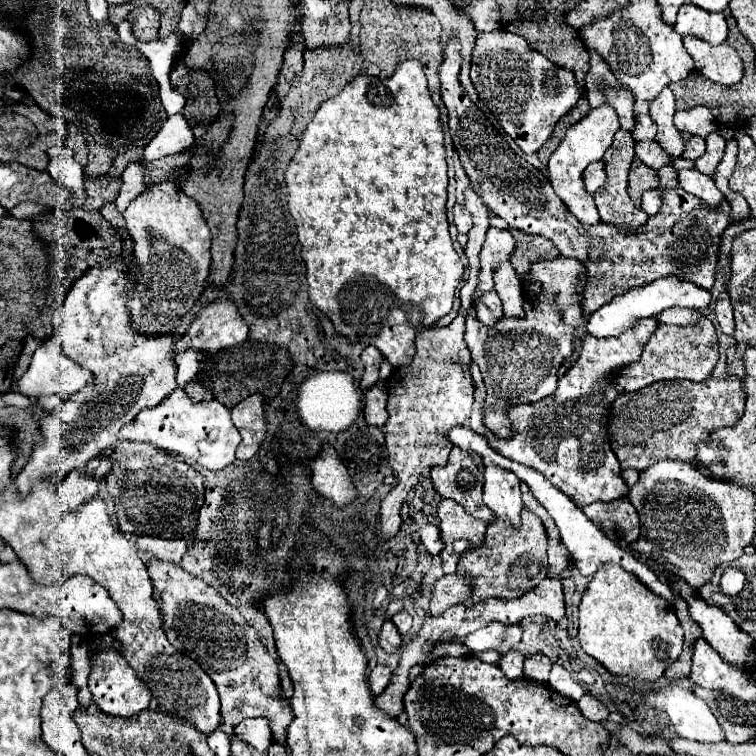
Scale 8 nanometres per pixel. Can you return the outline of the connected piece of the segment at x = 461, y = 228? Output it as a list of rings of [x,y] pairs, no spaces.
[[[455,203],[455,207],[453,207],[453,219],[455,219],[455,227],[457,227],[459,233],[467,233],[473,225],[469,211],[459,203]]]

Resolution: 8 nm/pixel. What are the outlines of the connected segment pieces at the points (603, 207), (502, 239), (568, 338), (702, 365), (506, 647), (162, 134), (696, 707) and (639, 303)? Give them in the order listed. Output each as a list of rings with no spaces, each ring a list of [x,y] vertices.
[[[619,129],[619,131],[615,133],[613,143],[611,143],[611,147],[607,149],[607,153],[605,153],[605,157],[603,157],[607,181],[605,181],[603,187],[593,195],[595,205],[597,205],[597,209],[599,209],[599,215],[601,215],[601,221],[603,221],[603,223],[611,223],[611,225],[619,227],[621,231],[639,229],[639,227],[645,225],[645,221],[649,219],[649,217],[645,215],[645,211],[643,211],[641,207],[637,207],[637,205],[631,201],[629,193],[627,193],[627,175],[629,175],[631,161],[633,161],[633,157],[635,157],[633,145],[635,145],[635,141],[633,141],[633,137],[631,137],[627,131]]]
[[[491,227],[487,231],[487,239],[485,239],[481,255],[479,255],[481,271],[479,271],[477,289],[473,293],[473,303],[477,299],[481,299],[481,295],[485,295],[493,289],[493,271],[499,267],[499,263],[509,261],[513,249],[515,249],[515,239],[507,229]]]
[[[559,255],[557,259],[541,259],[533,263],[531,277],[543,283],[543,291],[537,297],[525,293],[525,317],[511,319],[505,317],[497,321],[495,327],[483,325],[477,317],[469,315],[469,329],[465,333],[467,347],[471,351],[471,361],[479,365],[485,387],[485,427],[499,439],[511,439],[513,427],[507,417],[511,405],[535,403],[553,395],[557,389],[557,369],[573,353],[573,331],[585,323],[579,303],[579,277],[585,267],[577,259]]]
[[[701,317],[697,323],[687,327],[659,325],[657,331],[653,331],[653,335],[649,337],[645,351],[641,353],[641,359],[637,363],[631,363],[629,367],[617,369],[611,383],[617,387],[617,393],[623,391],[629,393],[667,379],[703,381],[713,373],[717,361],[719,361],[719,341],[715,335],[715,325],[711,323],[709,317]]]
[[[516,624],[509,626],[509,631],[505,634],[505,639],[503,639],[503,643],[495,649],[495,651],[499,651],[501,655],[505,655],[507,651],[511,651],[511,649],[515,649],[522,637],[522,629],[518,627]]]
[[[183,115],[169,117],[159,133],[145,147],[145,161],[153,161],[155,153],[185,153],[193,147],[193,131]]]
[[[669,685],[669,687],[663,687],[657,693],[647,693],[643,699],[645,699],[645,703],[649,707],[657,707],[657,709],[665,711],[671,717],[671,729],[679,737],[689,739],[689,741],[699,741],[699,743],[719,743],[719,741],[725,741],[725,731],[719,727],[715,715],[703,703],[703,699],[699,699],[693,691],[677,687],[677,685]]]
[[[665,277],[643,285],[643,287],[635,287],[625,295],[615,297],[611,303],[605,303],[603,307],[599,307],[595,313],[591,313],[587,317],[585,329],[587,333],[595,335],[595,337],[611,337],[611,335],[621,335],[625,333],[629,327],[633,327],[633,323],[640,318],[653,317],[657,313],[661,313],[663,309],[669,307],[689,307],[689,309],[701,309],[705,311],[711,303],[711,293],[703,291],[701,287],[697,287],[695,283],[689,281],[681,281],[677,277]]]

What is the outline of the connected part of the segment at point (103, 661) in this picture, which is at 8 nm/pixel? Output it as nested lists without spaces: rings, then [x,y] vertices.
[[[103,645],[103,649],[99,653],[95,653],[95,667],[89,675],[89,689],[91,689],[93,701],[97,703],[97,707],[113,717],[133,717],[139,711],[147,709],[149,701],[151,701],[149,689],[143,685],[143,681],[125,663],[125,659],[109,645]]]

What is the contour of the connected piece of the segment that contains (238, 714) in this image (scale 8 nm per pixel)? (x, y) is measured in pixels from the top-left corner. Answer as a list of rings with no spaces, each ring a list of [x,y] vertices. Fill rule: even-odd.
[[[153,559],[149,563],[147,571],[149,571],[153,587],[159,591],[161,611],[165,615],[167,639],[175,649],[181,649],[181,653],[185,653],[193,661],[197,661],[201,665],[201,669],[213,679],[215,687],[219,691],[219,697],[221,697],[223,723],[229,725],[229,727],[235,727],[247,717],[267,717],[269,725],[271,725],[271,731],[273,731],[273,741],[285,745],[285,729],[293,721],[293,709],[289,707],[289,703],[285,699],[281,699],[279,673],[277,673],[279,661],[275,661],[267,653],[267,649],[261,645],[261,641],[257,637],[257,631],[241,617],[241,613],[233,605],[229,605],[219,595],[219,591],[215,591],[203,579],[197,579],[197,577],[189,575],[179,565]]]

